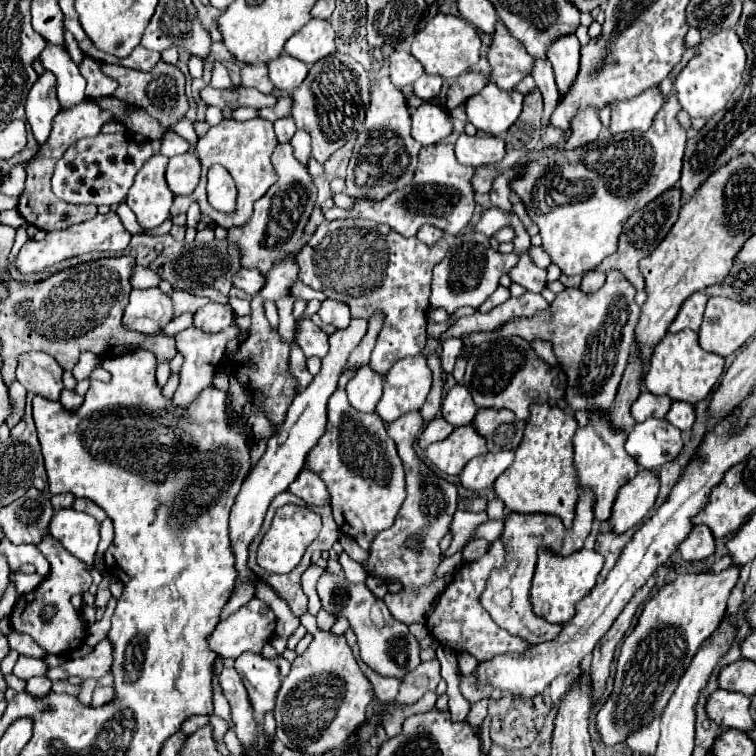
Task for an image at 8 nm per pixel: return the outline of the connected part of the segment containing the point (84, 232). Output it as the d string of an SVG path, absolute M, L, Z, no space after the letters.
M108 212L108 214L96 214L92 220L86 220L82 224L74 224L66 230L54 230L54 232L46 232L44 240L28 240L16 258L16 268L22 274L36 274L42 272L62 260L86 254L86 252L122 252L130 242L130 234L128 230L122 226L120 218L116 216L116 212Z

